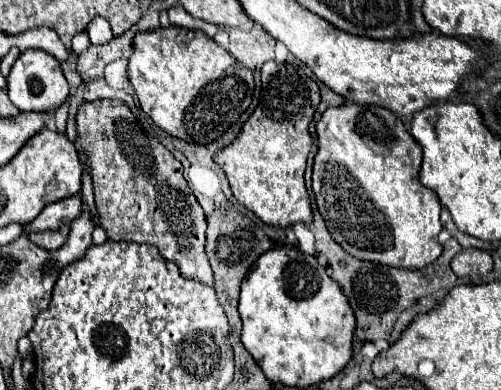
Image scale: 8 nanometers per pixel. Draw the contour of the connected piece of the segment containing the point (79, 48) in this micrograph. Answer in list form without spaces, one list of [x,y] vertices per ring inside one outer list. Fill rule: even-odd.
[[[86,32],[77,33],[72,39],[72,51],[75,54],[80,54],[90,45],[90,40]]]

